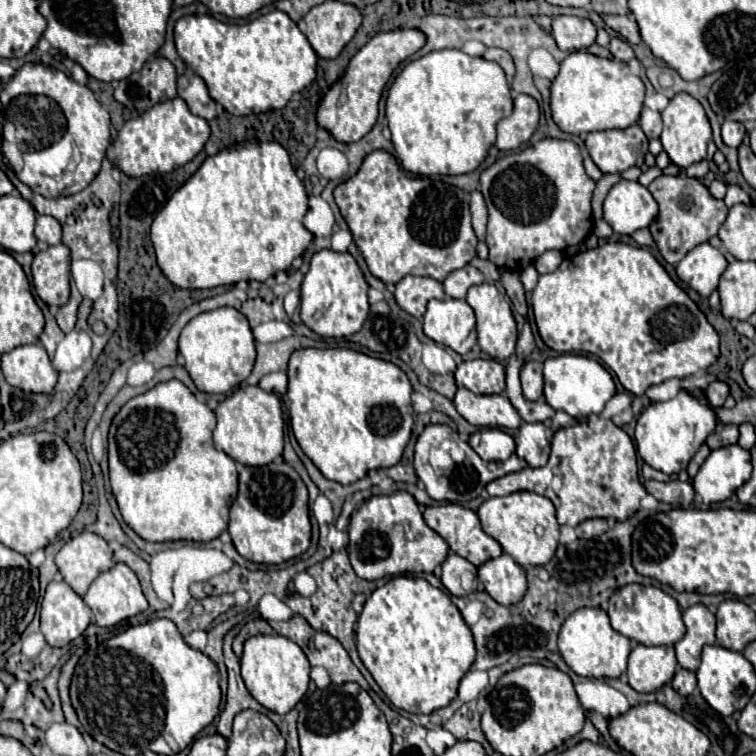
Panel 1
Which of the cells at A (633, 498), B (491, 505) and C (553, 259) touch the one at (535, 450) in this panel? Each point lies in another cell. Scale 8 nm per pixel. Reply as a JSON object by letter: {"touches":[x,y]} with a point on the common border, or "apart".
{"A":{"touches":[548,456]},"B":"apart","C":"apart"}

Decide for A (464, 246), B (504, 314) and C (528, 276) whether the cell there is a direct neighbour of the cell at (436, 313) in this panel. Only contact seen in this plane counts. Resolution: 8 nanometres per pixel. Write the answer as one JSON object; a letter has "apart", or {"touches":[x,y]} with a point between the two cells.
{"A":"apart","B":{"touches":[475,318]},"C":"apart"}

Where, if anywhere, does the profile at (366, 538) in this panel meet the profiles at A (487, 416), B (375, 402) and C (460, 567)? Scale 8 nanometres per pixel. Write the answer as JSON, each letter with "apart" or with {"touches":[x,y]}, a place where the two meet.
{"A":"apart","B":"apart","C":{"touches":[444,559]}}

